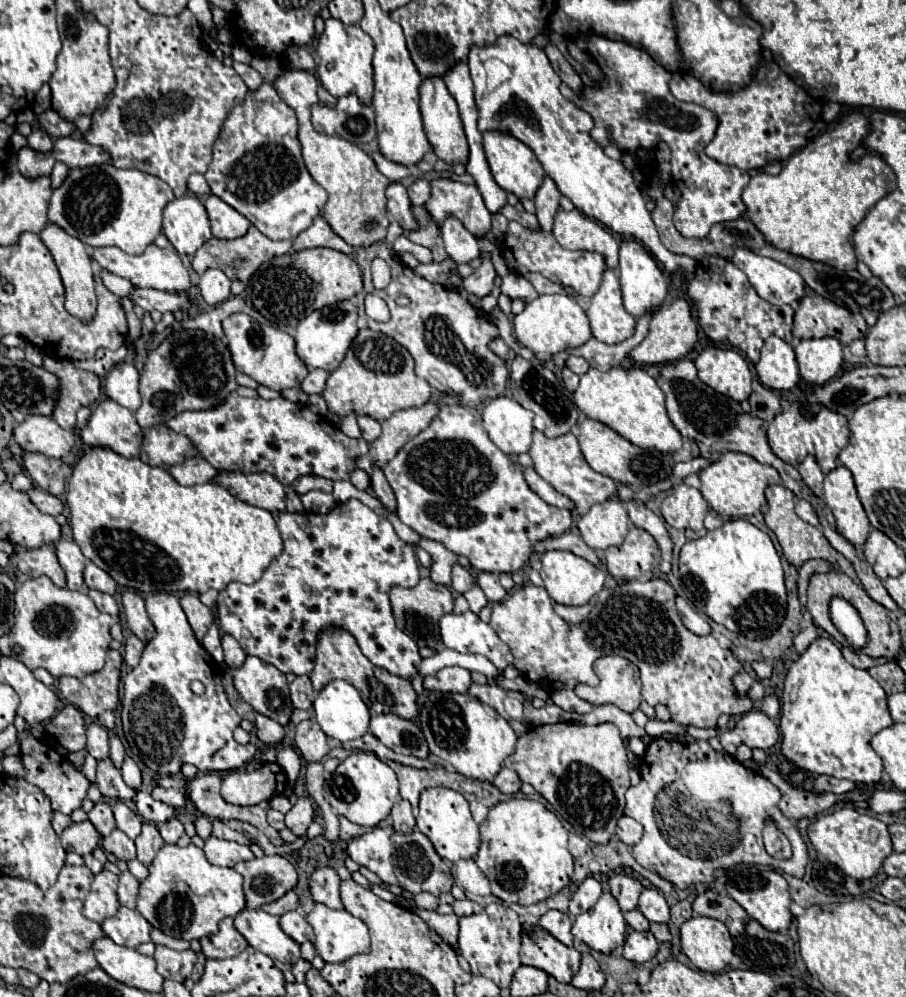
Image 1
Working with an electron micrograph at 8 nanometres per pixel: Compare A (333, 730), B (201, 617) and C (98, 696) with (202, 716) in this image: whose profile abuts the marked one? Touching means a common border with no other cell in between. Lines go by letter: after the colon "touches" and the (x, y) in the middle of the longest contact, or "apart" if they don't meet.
A: apart
B: touches (188, 620)
C: touches (120, 690)

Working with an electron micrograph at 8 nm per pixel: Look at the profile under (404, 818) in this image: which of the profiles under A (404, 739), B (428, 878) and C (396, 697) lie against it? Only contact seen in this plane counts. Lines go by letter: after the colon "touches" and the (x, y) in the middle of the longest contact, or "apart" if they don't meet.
A: apart
B: touches (399, 831)
C: apart

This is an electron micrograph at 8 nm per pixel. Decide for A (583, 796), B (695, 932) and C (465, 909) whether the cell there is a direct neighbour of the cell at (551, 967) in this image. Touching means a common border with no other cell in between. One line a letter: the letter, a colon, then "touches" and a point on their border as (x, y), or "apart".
A: apart
B: apart
C: apart

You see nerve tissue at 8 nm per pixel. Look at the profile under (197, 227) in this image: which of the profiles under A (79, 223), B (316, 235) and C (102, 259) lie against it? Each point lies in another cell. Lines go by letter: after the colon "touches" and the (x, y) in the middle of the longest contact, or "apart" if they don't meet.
A: touches (162, 212)
B: apart
C: touches (175, 249)

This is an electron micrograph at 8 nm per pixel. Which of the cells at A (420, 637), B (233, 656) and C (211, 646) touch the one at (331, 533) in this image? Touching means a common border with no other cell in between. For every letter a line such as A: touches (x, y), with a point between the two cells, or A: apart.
A: touches (393, 615)
B: touches (236, 641)
C: touches (218, 627)

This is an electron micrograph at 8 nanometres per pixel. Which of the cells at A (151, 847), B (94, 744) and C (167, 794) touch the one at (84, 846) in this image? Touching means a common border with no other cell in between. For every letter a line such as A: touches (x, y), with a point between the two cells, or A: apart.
A: apart
B: apart
C: apart

